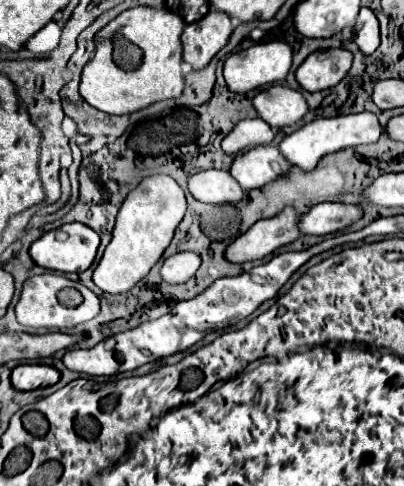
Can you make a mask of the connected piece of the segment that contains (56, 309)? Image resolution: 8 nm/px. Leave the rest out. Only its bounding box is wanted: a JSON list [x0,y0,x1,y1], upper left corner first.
[16,273,100,331]

